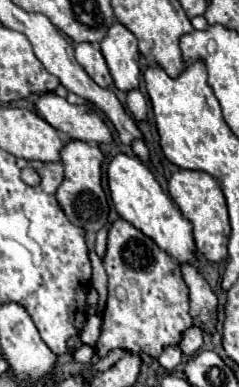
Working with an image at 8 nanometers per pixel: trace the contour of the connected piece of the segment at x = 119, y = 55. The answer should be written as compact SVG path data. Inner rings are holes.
M114 22L106 38L100 42L100 48L116 88L120 92L136 90L140 84L140 68L138 68L140 52L134 34L120 22Z

